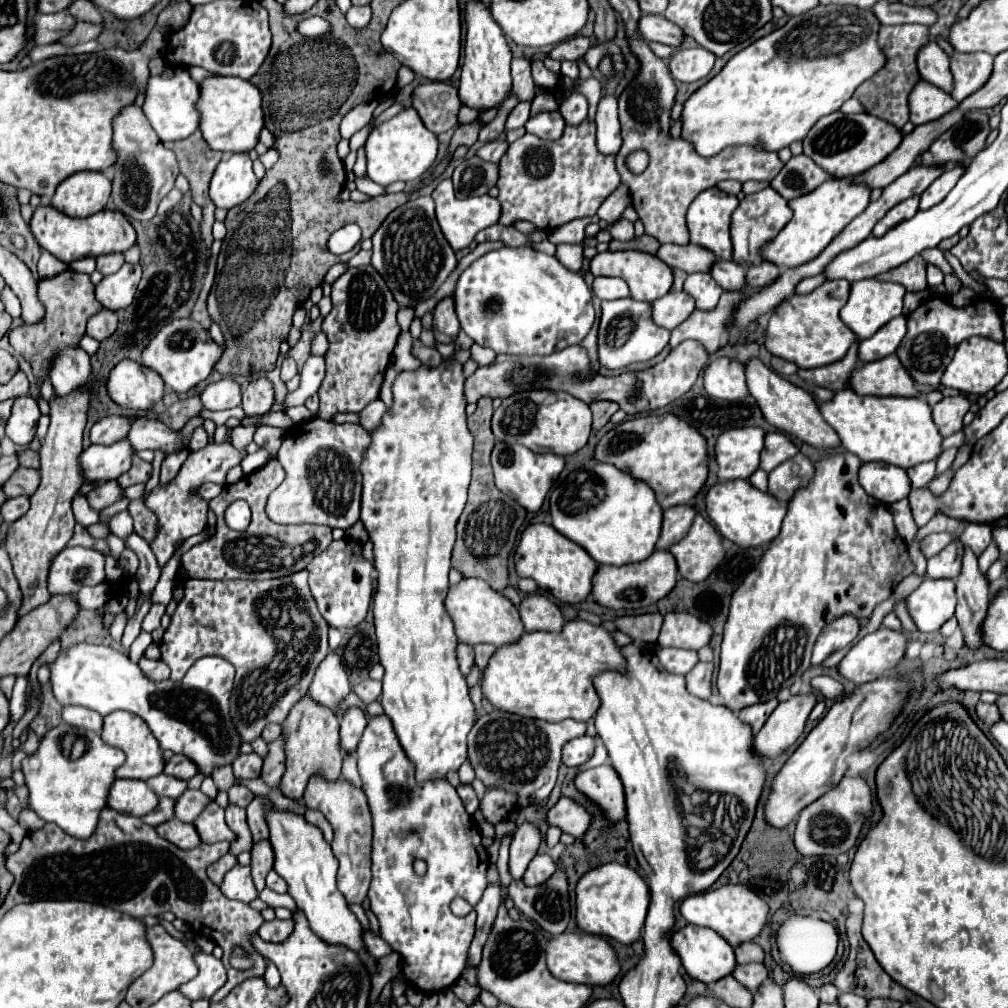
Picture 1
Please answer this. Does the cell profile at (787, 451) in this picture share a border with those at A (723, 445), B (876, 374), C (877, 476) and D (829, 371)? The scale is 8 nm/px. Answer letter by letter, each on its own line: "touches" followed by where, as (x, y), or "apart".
A: touches (762, 450)
B: apart
C: apart
D: apart

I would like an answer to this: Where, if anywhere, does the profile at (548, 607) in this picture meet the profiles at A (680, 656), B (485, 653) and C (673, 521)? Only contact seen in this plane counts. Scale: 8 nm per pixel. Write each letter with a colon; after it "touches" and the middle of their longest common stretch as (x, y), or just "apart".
A: apart
B: apart
C: apart

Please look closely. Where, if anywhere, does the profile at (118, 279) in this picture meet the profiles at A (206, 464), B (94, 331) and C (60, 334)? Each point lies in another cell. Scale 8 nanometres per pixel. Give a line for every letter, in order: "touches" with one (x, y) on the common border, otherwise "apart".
A: apart
B: touches (109, 309)
C: touches (96, 297)

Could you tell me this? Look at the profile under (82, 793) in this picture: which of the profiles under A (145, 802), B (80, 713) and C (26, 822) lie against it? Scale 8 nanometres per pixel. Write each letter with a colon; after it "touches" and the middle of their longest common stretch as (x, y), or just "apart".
A: touches (108, 792)
B: touches (80, 727)
C: touches (36, 814)

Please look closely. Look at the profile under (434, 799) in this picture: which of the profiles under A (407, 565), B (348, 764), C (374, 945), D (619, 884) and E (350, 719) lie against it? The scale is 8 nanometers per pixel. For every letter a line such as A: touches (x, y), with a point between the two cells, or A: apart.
A: touches (408, 756)
B: touches (358, 770)
C: touches (386, 942)
D: apart
E: touches (360, 737)

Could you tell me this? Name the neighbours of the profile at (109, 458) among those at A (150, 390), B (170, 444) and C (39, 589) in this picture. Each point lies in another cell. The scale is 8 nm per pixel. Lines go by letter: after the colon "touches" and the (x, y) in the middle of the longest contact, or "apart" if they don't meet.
A: apart
B: touches (131, 444)
C: touches (81, 466)

